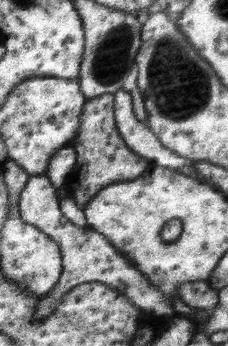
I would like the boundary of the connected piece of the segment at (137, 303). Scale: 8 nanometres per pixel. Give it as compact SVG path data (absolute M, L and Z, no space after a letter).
M31 175L19 200L22 219L27 224L35 225L52 237L61 252L61 266L63 272L59 276L55 288L35 303L37 319L42 320L55 313L56 305L62 300L71 289L83 283L102 282L110 285L112 289L117 289L131 304L145 314L155 314L157 318L163 316L171 317L174 315L174 309L167 304L164 293L161 288L155 288L153 284L138 269L133 267L129 260L118 252L118 249L110 243L110 240L103 236L103 233L95 231L91 226L76 225L73 223L61 209L61 202L57 198L57 188L53 182L47 178L47 175Z

